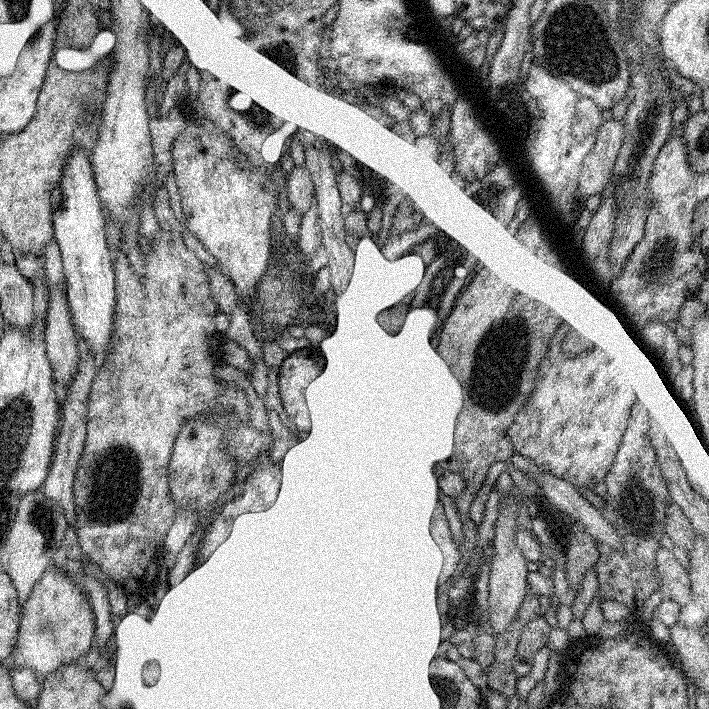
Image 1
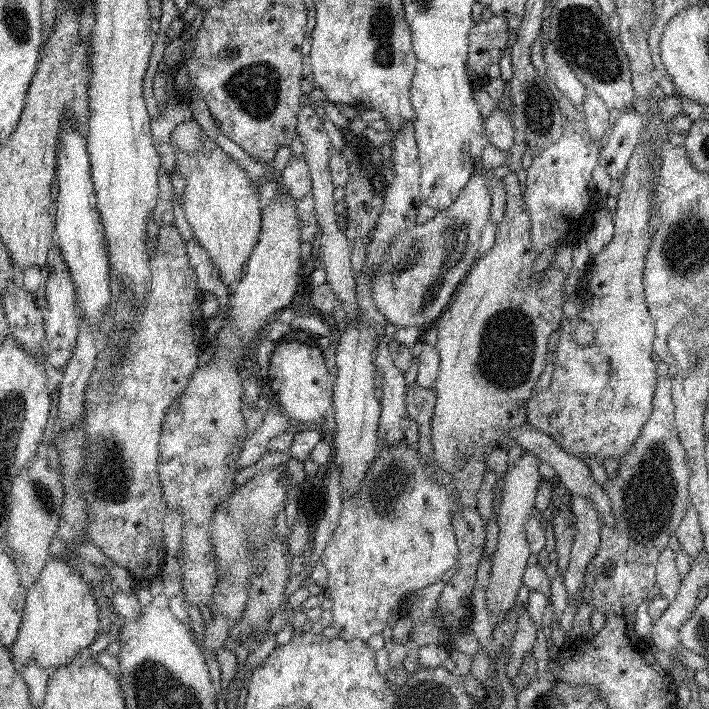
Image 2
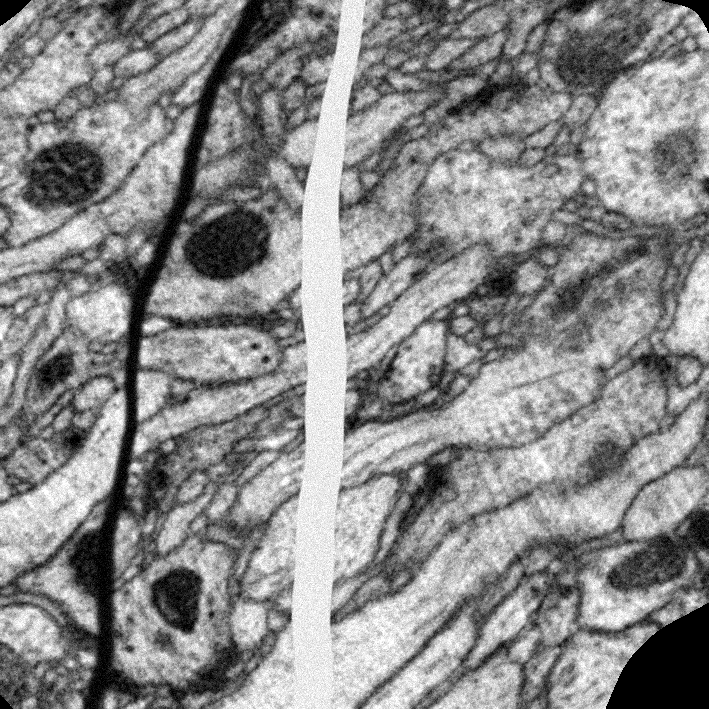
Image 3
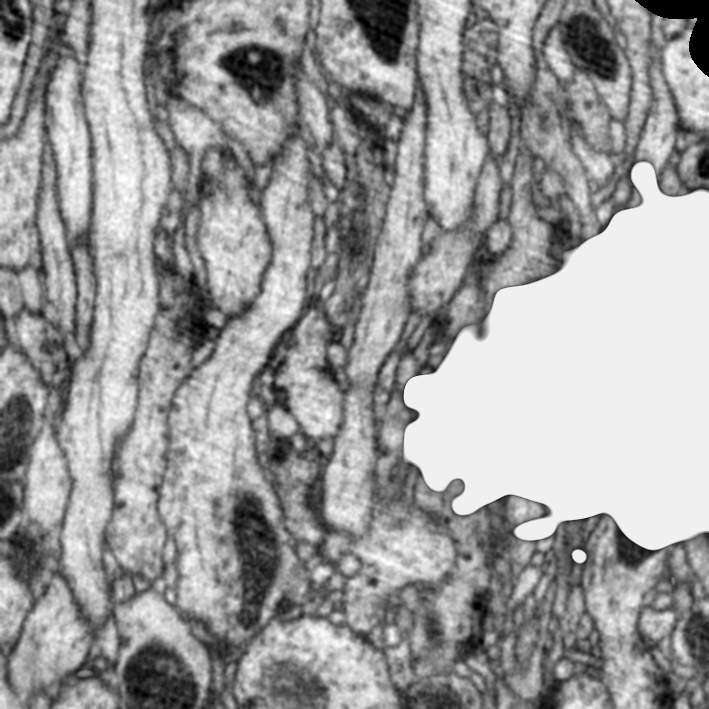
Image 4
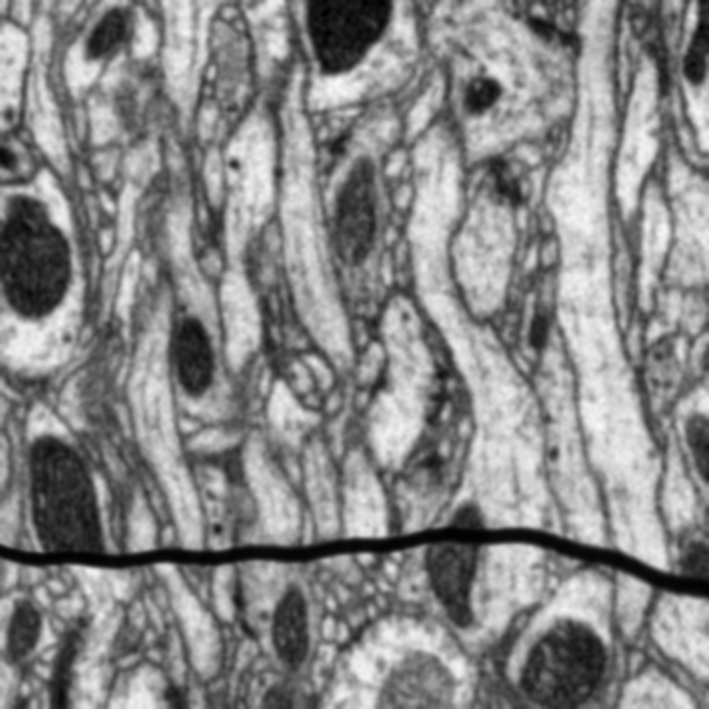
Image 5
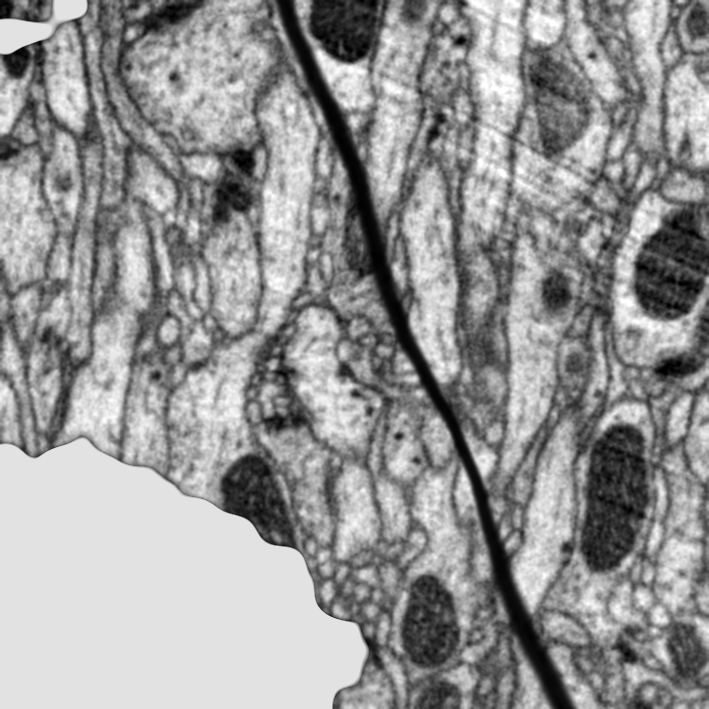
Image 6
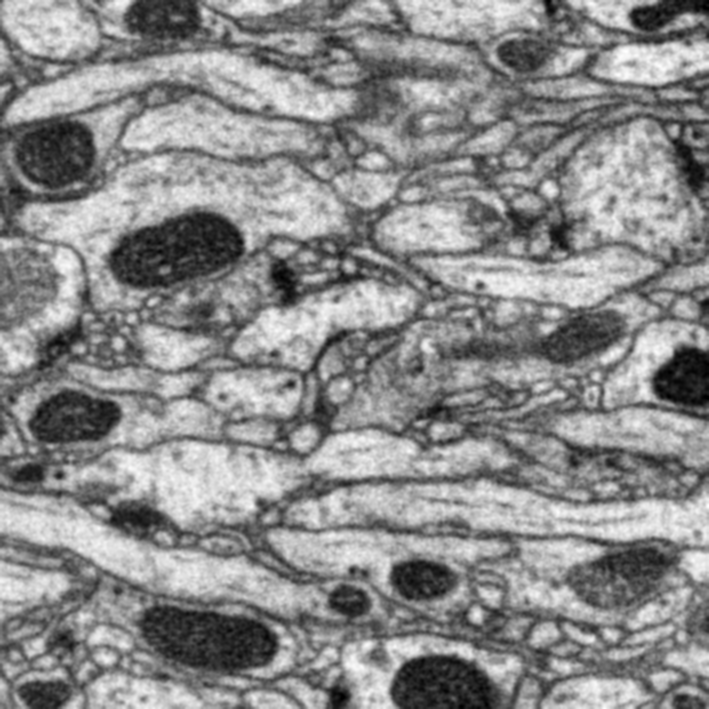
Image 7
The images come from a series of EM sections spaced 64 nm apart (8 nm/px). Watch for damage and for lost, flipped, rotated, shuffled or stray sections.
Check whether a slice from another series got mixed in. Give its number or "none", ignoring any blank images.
none

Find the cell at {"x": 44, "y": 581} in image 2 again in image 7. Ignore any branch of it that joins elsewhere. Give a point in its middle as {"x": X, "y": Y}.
{"x": 46, "y": 22}

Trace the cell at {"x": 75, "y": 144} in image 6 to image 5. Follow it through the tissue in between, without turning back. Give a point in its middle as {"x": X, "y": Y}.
{"x": 654, "y": 221}

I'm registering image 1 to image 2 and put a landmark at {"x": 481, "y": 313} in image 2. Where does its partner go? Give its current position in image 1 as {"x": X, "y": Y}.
{"x": 479, "y": 322}

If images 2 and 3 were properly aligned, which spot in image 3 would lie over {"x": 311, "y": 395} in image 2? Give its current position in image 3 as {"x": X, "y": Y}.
{"x": 424, "y": 348}

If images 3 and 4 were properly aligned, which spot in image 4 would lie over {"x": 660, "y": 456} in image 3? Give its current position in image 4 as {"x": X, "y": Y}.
{"x": 82, "y": 519}

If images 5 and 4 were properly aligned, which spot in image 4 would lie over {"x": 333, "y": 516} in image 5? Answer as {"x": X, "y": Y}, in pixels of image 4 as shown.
{"x": 381, "y": 491}

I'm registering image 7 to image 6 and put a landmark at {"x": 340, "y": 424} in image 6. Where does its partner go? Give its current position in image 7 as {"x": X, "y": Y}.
{"x": 276, "y": 331}

